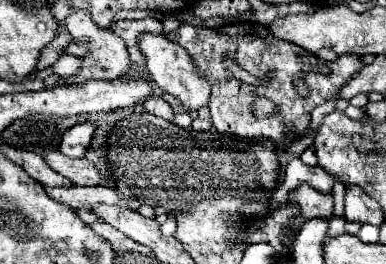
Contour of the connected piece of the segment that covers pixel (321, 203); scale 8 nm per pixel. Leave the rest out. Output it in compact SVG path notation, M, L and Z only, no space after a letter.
M300 186L290 196L290 202L296 202L300 206L300 216L294 218L287 226L292 234L296 234L302 228L302 224L310 218L330 218L332 206L334 206L334 196L322 194L322 192L314 190L312 186Z

